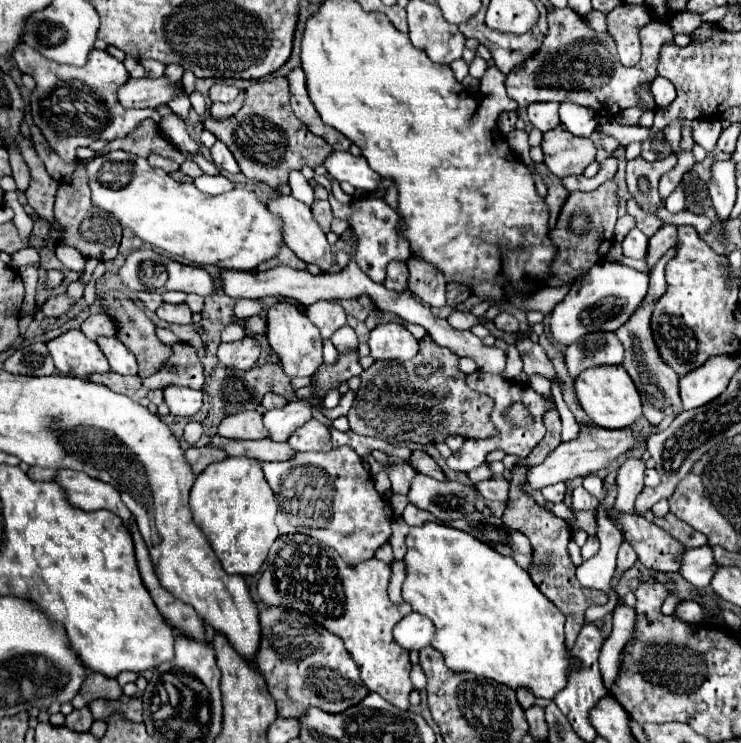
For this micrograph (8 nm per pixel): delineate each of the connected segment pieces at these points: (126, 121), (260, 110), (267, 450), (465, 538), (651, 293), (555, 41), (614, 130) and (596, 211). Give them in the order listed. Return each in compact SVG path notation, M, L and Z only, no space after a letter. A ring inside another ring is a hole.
M26 44L14 48L14 60L22 74L30 74L36 80L36 90L30 96L34 124L42 130L50 146L64 158L74 160L78 146L88 146L94 140L116 140L126 138L134 132L142 120L160 116L154 110L126 110L114 100L114 88L128 80L128 72L122 62L112 58L106 50L92 50L84 66L70 66L46 60L42 54Z
M280 76L254 82L246 90L244 104L234 116L226 120L210 116L204 120L204 128L214 132L216 138L230 148L246 178L264 182L272 188L288 184L288 174L292 170L300 170L302 166L316 168L324 164L326 156L332 152L332 146L326 140L312 134L306 124L294 116L290 108L288 84Z
M214 436L208 442L210 446L218 446L226 450L228 456L248 456L256 460L288 460L294 452L288 448L286 442L272 442L268 438L264 440L228 440Z
M440 522L412 526L406 536L406 546L406 580L402 584L402 598L414 612L424 614L434 622L434 648L442 652L446 666L502 680L502 684L508 684L514 690L526 686L538 698L554 698L554 692L566 684L566 664L570 664L570 654L564 646L564 616L550 604L550 600L546 600L530 574L512 558L494 552L494 548L482 544L478 538Z
M670 248L664 256L662 256L662 260L656 264L656 268L652 270L652 274L650 274L650 290L648 290L648 296L646 296L646 302L652 302L652 300L658 300L660 296L662 296L662 292L666 292L666 282L664 282L664 266L666 266L666 262L674 256L674 248Z
M570 6L552 8L548 12L548 34L544 36L542 46L506 76L506 90L508 96L524 108L530 102L562 102L568 98L612 118L624 108L636 106L636 86L652 82L658 76L662 46L672 42L672 38L674 30L668 22L648 22L640 28L640 62L626 68L620 64L614 50L614 38L608 32L594 32Z
M608 119L601 126L603 132L618 140L620 145L627 146L632 142L643 142L652 139L650 128L639 126L625 126L614 119Z
M614 180L604 182L602 186L598 186L592 192L570 192L564 206L562 206L562 212L558 216L558 228L556 228L558 232L556 230L550 232L552 242L558 252L550 264L550 278L546 280L546 286L558 288L558 286L572 284L574 278L578 276L578 272L586 272L594 264L602 262L614 242L616 218L618 218L618 196L616 196L616 182ZM574 212L586 212L592 216L592 230L586 236L576 236L568 230L568 220L570 220L570 214L574 214Z

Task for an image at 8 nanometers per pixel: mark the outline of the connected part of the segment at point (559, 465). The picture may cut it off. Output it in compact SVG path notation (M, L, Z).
M582 424L578 438L570 440L570 442L562 442L540 466L528 468L528 484L536 490L548 486L548 484L556 484L556 482L566 482L572 480L576 476L588 476L594 474L598 470L606 470L618 456L636 450L640 446L644 446L648 440L648 436L640 434L634 436L632 428L622 428L622 430L608 430L602 426L594 426L594 424Z

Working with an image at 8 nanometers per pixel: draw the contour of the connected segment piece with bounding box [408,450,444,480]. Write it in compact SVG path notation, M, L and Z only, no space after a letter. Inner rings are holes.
M414 450L414 452L410 454L410 460L408 460L408 462L412 464L412 468L416 468L416 472L422 472L422 474L432 476L432 478L436 478L436 480L442 480L442 478L444 478L444 474L442 474L442 470L438 468L438 464L436 464L426 452L422 452L422 450Z

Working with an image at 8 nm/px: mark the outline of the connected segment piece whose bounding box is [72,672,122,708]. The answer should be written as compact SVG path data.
M88 674L84 680L80 692L72 700L74 708L82 708L84 704L90 704L96 698L106 698L106 700L118 700L122 696L122 686L114 678L106 678L102 674Z

